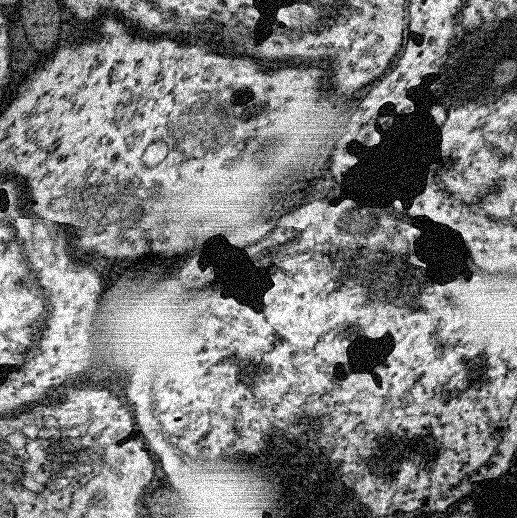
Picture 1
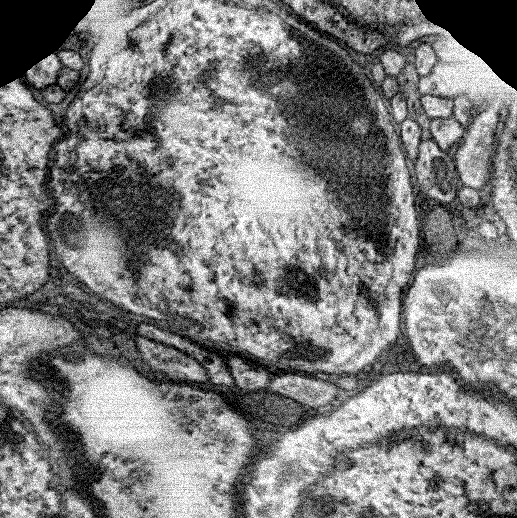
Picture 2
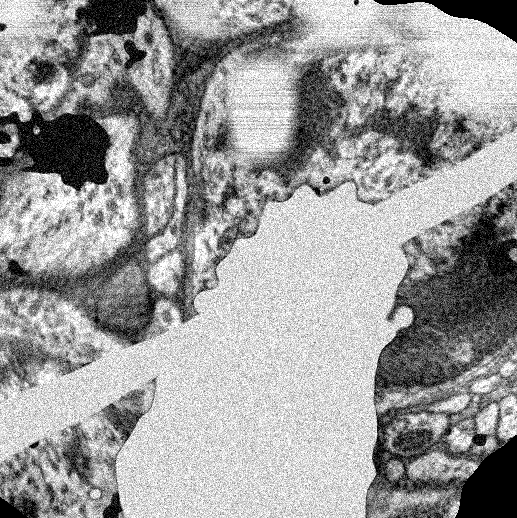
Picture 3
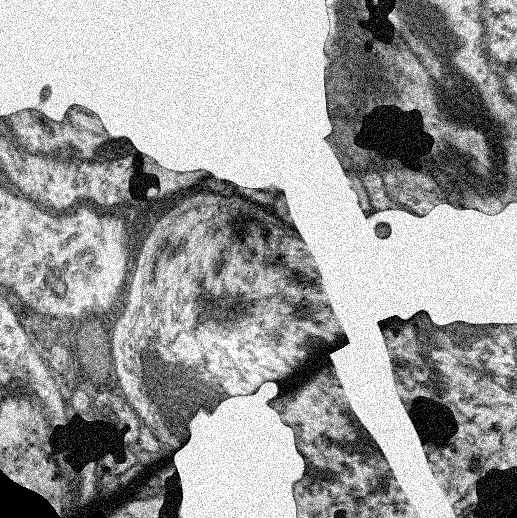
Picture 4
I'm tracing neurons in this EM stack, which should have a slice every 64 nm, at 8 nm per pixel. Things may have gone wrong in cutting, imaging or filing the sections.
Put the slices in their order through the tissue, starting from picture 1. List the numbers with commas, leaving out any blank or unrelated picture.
1, 2, 3, 4

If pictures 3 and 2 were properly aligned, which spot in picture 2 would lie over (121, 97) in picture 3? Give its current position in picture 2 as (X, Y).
(62, 373)

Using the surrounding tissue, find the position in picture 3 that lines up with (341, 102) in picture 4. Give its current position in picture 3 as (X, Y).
(89, 277)

